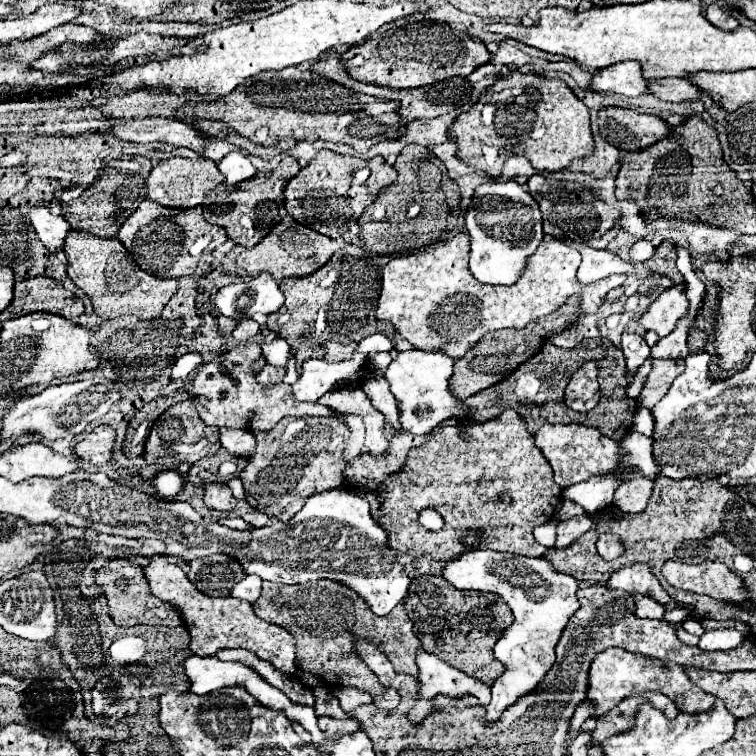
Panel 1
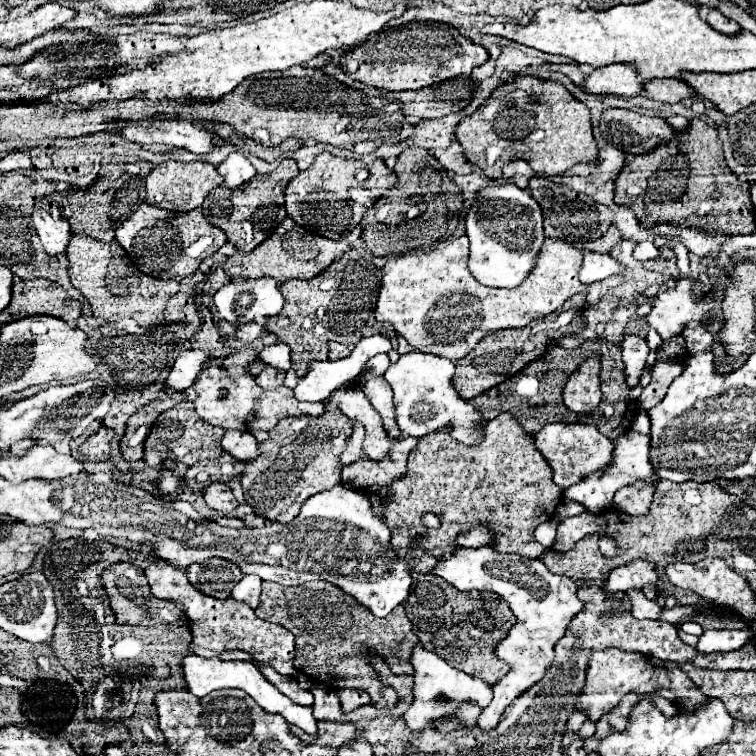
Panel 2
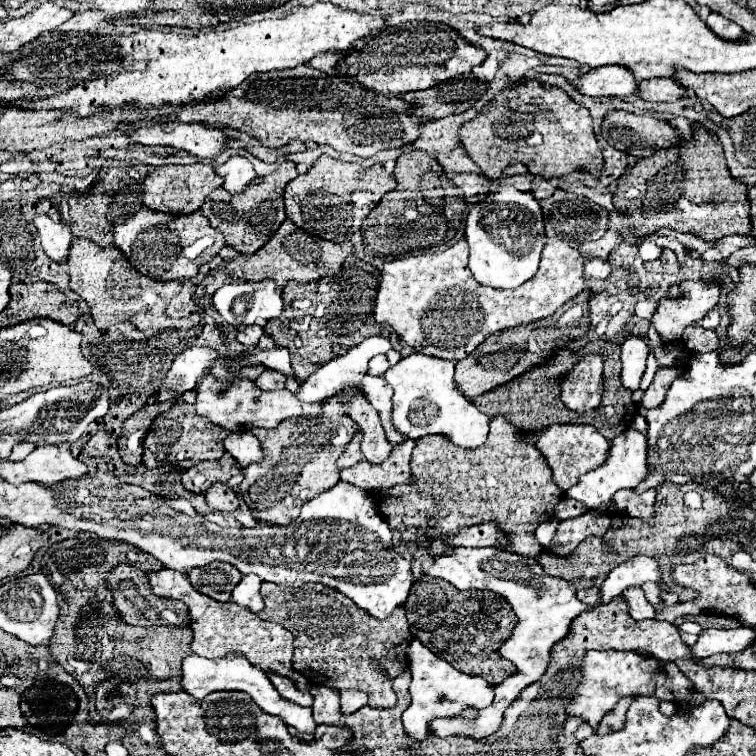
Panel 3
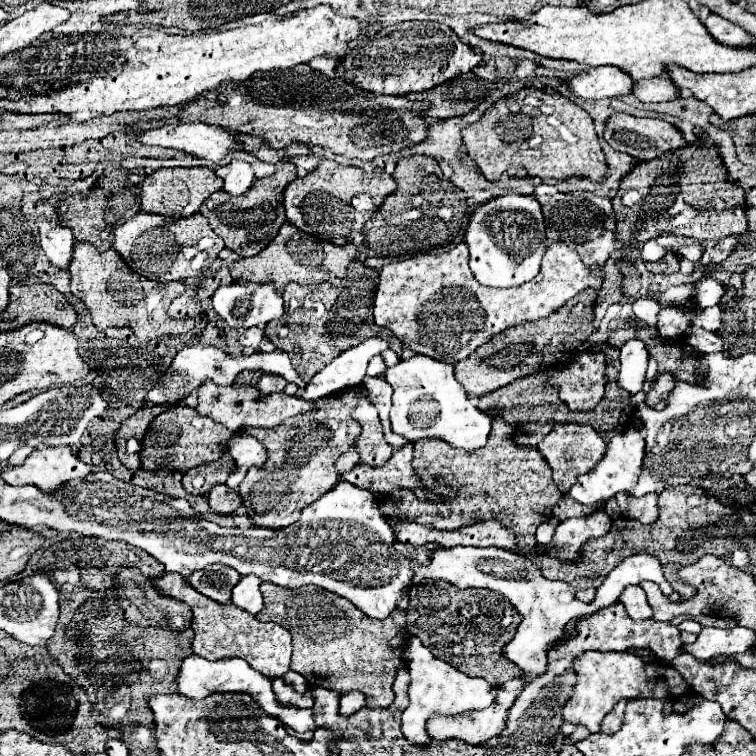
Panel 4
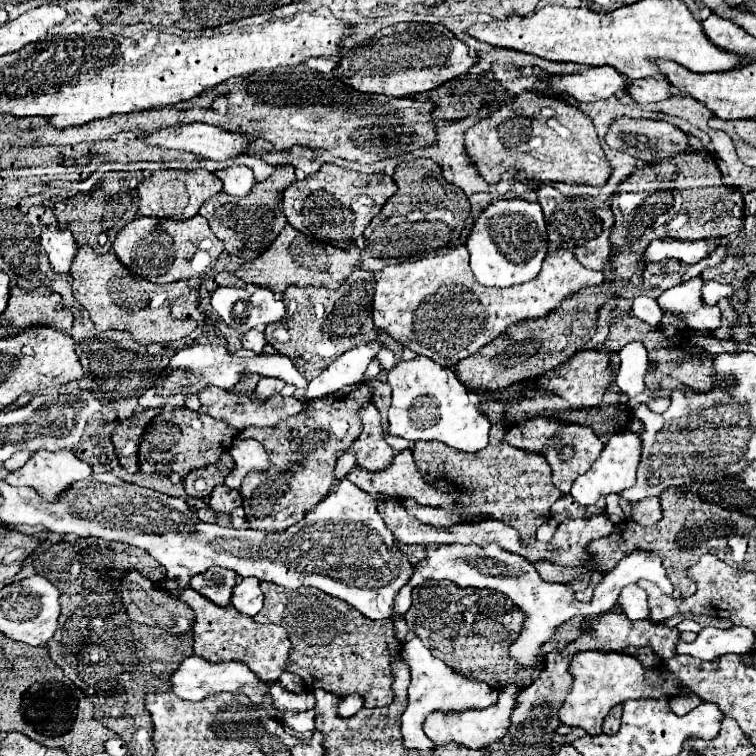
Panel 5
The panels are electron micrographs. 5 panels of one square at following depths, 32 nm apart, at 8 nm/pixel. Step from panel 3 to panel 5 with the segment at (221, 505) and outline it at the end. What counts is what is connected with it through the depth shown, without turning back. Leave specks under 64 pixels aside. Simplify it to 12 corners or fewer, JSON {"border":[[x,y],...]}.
{"border":[[216,486],[210,494],[214,512],[232,512],[242,506],[238,490]]}

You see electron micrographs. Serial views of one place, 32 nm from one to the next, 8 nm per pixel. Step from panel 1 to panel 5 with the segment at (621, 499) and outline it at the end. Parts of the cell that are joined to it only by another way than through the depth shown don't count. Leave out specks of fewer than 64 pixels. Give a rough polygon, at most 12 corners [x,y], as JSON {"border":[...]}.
{"border":[[646,498],[632,506],[628,518],[652,526],[662,518],[658,498]]}

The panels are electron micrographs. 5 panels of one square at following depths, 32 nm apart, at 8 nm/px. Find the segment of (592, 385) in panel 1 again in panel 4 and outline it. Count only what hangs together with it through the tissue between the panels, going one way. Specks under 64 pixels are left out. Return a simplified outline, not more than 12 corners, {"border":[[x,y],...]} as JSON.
{"border":[[578,352],[546,384],[572,410],[592,410],[608,384],[606,356]]}

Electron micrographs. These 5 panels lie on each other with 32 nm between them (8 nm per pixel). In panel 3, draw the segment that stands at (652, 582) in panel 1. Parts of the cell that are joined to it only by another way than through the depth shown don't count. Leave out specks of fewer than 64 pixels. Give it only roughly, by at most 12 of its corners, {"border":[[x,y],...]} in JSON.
{"border":[[634,556],[616,566],[600,588],[600,604],[630,586],[655,582],[669,592],[656,560]]}

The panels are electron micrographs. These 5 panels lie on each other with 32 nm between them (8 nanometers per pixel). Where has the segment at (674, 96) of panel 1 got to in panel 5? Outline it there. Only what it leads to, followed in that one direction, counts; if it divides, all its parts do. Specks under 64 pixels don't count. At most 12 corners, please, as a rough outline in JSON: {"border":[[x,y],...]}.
{"border":[[662,76],[628,82],[626,94],[638,104],[672,96]]}

